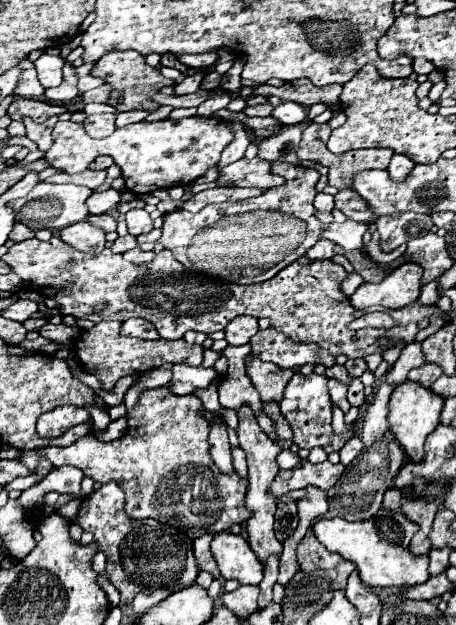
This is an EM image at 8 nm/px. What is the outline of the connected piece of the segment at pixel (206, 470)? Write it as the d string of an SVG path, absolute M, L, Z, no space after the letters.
M167 387L147 389L139 397L139 407L127 413L127 431L121 439L103 443L93 435L85 435L69 447L21 451L19 461L35 471L39 461L47 457L53 467L79 467L99 483L115 479L127 491L125 511L133 519L157 519L179 527L191 539L205 533L221 533L233 523L247 521L247 509L243 507L247 483L235 473L223 475L211 463L207 451L209 423L201 415L201 409L203 403L195 397L171 395Z

